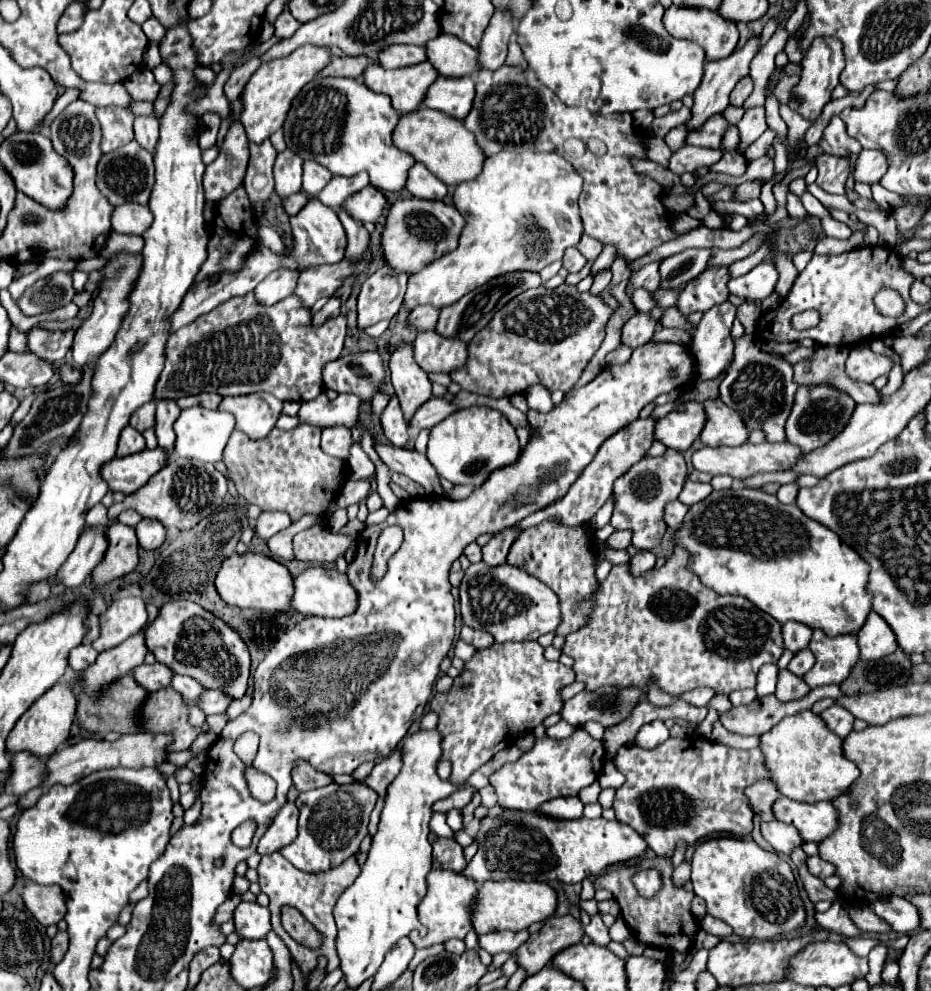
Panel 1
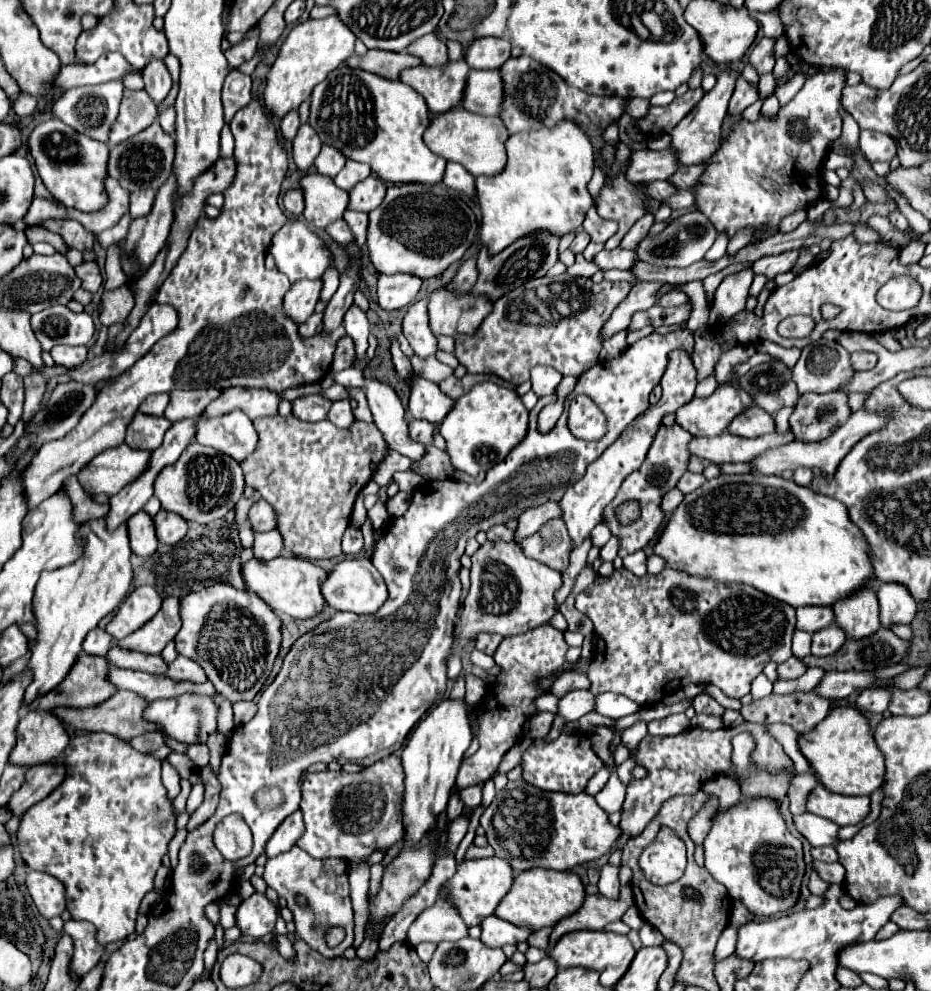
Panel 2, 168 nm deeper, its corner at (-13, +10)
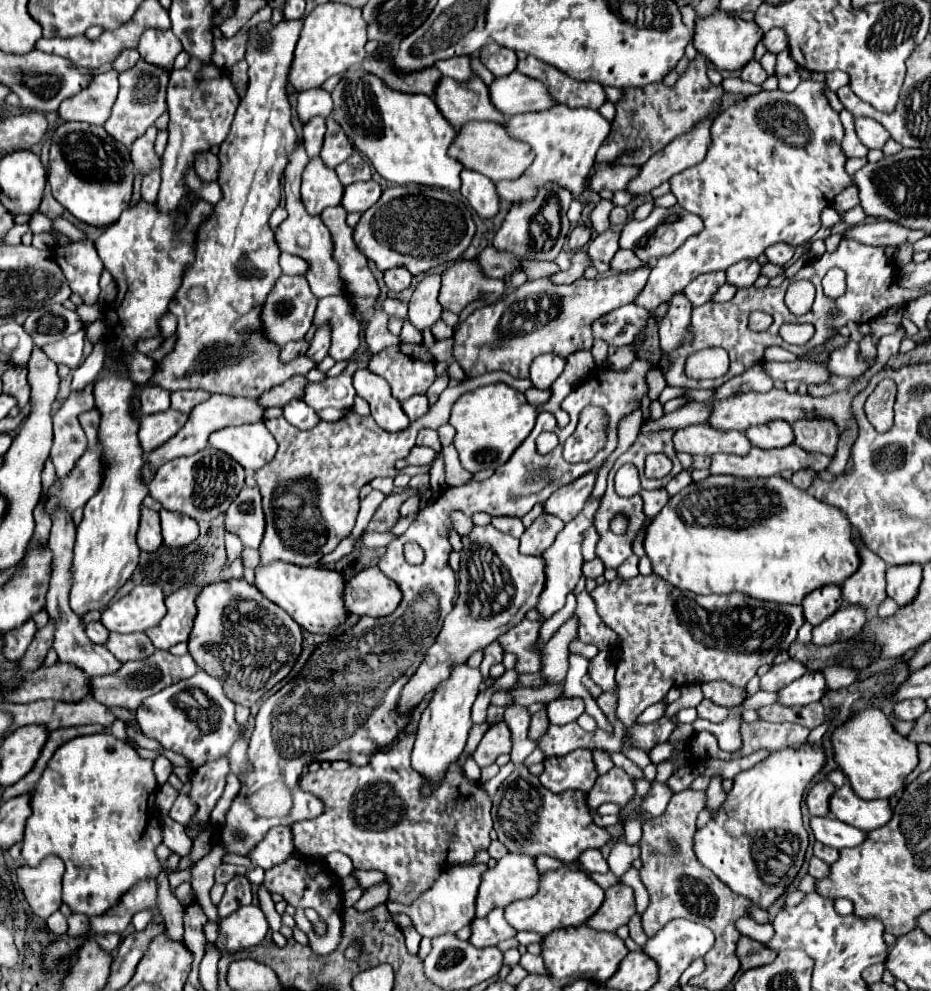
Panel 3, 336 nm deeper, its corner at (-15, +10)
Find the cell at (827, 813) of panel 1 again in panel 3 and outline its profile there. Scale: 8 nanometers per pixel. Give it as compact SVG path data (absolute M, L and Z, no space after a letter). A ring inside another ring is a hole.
M843 785L831 797L831 815L869 833L889 823L893 817L893 809L889 805L889 799L865 801L855 795L851 785Z

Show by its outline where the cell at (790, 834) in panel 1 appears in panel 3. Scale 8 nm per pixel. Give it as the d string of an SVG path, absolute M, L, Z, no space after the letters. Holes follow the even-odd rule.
M811 817L811 829L817 841L833 849L857 847L867 837L865 831L851 827L847 823L841 823L839 819L831 819L831 817Z

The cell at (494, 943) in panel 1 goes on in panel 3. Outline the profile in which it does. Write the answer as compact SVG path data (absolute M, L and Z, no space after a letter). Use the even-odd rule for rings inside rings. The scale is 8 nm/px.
M493 909L487 917L477 917L471 923L471 937L469 943L475 947L491 947L503 939L515 937L517 931L507 923L503 909Z

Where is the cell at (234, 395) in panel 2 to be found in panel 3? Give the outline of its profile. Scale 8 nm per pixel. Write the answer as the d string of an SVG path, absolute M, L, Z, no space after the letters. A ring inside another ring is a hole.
M211 395L205 403L199 403L191 413L189 413L189 421L187 425L175 435L171 437L171 441L167 441L165 445L159 445L159 449L153 449L147 453L147 463L149 463L149 471L151 475L157 473L157 469L177 457L185 457L185 455L193 455L199 453L207 447L207 439L215 429L223 429L229 425L245 425L245 423L255 423L263 419L263 407L259 407L257 401L247 401L245 397L223 397L223 395Z

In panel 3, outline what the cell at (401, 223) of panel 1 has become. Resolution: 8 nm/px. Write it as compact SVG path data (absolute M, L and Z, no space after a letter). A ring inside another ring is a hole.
M373 179L365 183L351 183L345 187L341 205L347 213L365 211L355 225L353 239L359 251L381 271L403 265L413 275L419 275L437 269L461 257L475 235L471 211L457 193L423 185L395 185L385 189L381 197L379 195L381 187Z

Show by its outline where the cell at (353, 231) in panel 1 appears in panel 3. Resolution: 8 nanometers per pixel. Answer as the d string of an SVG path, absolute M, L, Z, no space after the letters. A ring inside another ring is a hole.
M317 329L317 331L315 331L315 337L313 337L313 341L309 343L309 349L307 349L305 355L319 365L319 363L325 359L325 355L327 355L329 341L331 341L331 339L329 339L327 329Z

